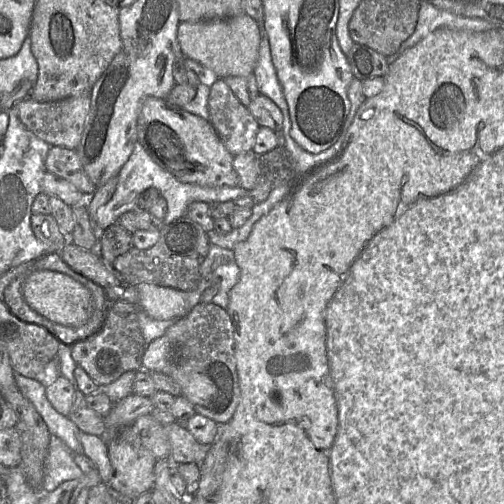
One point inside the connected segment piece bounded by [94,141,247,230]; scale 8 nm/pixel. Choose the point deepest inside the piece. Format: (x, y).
(140, 172)

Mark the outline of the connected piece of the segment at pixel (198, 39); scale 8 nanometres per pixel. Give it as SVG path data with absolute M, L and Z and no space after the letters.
M247 14L227 19L181 22L177 42L183 56L212 70L219 79L254 72L261 42L260 24Z

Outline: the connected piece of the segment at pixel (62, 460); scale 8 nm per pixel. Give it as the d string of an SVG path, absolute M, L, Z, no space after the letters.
M50 436L42 493L49 493L61 483L80 478L84 473L73 460L74 452L57 436Z

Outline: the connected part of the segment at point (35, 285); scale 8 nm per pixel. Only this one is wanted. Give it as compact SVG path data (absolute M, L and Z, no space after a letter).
M41 270L31 273L23 282L22 294L28 305L46 319L69 326L82 326L93 311L93 298L90 290L70 276Z

